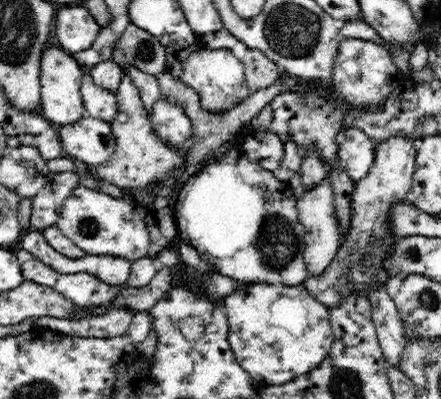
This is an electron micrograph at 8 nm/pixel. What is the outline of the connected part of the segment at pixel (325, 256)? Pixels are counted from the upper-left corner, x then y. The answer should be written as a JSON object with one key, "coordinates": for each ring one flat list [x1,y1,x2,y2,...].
{"coordinates":[[327,174,322,180,322,184,318,184,312,190,306,190,299,198,297,198,297,210,299,211,299,219,304,227,304,252,303,257,306,268,312,276,321,275,330,261,335,257,335,252,341,243,340,223,336,219,336,205,334,205,334,188,331,182,331,174]]}

